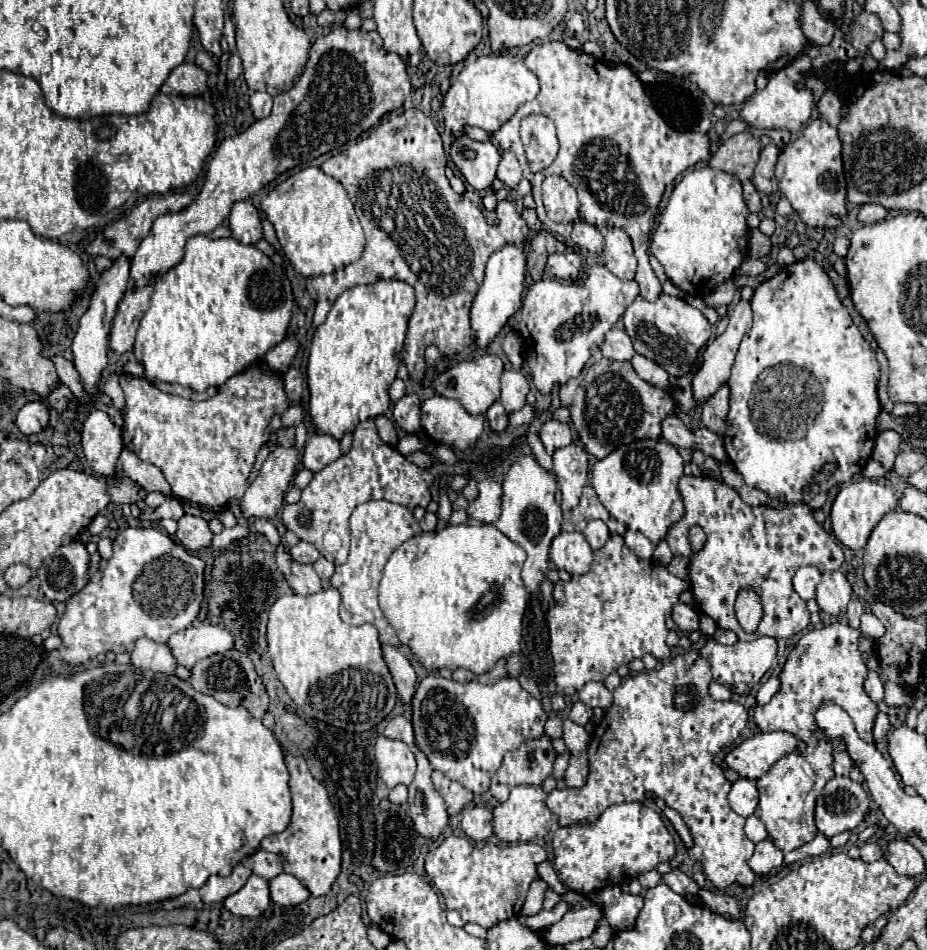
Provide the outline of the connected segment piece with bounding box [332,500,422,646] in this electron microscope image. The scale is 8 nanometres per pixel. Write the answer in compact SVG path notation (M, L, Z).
M370 500L360 504L350 518L352 528L352 544L350 544L350 556L344 564L336 566L336 572L332 576L332 586L342 594L342 606L340 606L340 618L346 624L360 624L368 622L374 624L380 636L380 642L400 646L394 628L390 628L388 620L384 618L380 606L378 606L378 580L382 578L382 568L390 554L406 542L410 536L416 536L422 532L420 524L412 516L412 510L388 502L388 500Z

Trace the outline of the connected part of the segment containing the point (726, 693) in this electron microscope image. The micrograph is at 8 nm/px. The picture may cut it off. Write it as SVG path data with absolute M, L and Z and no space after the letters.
M712 682L710 688L708 688L708 692L710 692L710 696L714 700L730 700L730 688L726 688L726 686L718 684L718 682Z

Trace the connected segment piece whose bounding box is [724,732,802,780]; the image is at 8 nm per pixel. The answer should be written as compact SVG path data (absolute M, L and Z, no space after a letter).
M760 732L760 734L754 734L752 738L746 738L736 748L732 748L724 756L724 762L742 778L758 780L784 754L790 754L796 750L802 750L802 740L798 740L796 736L790 736L788 732L768 732L768 734Z

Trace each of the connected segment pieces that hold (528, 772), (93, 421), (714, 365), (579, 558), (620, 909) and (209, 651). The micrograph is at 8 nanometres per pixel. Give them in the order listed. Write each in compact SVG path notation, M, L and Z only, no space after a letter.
M548 736L524 742L518 750L504 756L500 770L492 776L492 796L498 802L506 802L514 786L540 786L552 774L554 758L556 754Z
M92 410L82 428L82 450L94 474L112 478L122 448L122 430L112 424L104 410Z
M736 306L730 312L728 328L722 336L708 342L702 350L702 364L692 378L692 394L698 404L704 404L730 378L730 368L744 334L750 330L750 306Z
M560 532L554 540L552 540L552 546L550 546L550 560L570 572L570 574L586 574L590 570L590 564L592 564L592 548L586 544L586 538L582 536L582 532Z
M610 886L610 888L598 890L588 900L602 908L604 918L614 932L630 930L634 926L638 912L642 910L642 898L622 892L620 886Z
M202 622L176 632L168 642L168 648L174 654L176 662L186 668L192 668L202 658L226 652L232 646L234 638L226 628Z

